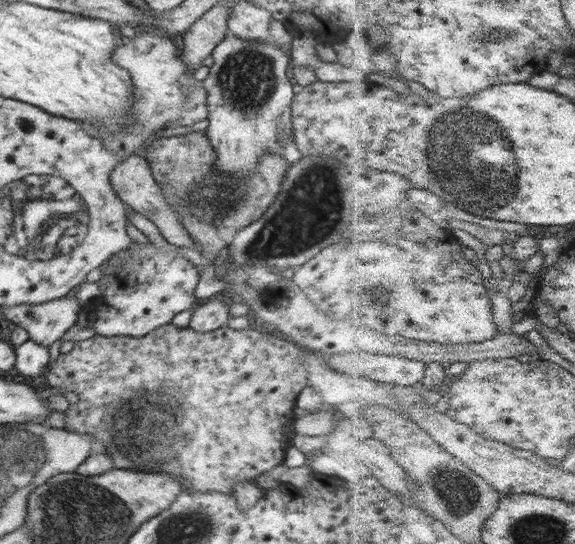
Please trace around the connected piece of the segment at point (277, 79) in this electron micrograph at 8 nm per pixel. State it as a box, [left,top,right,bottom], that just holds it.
[201,33,294,178]

